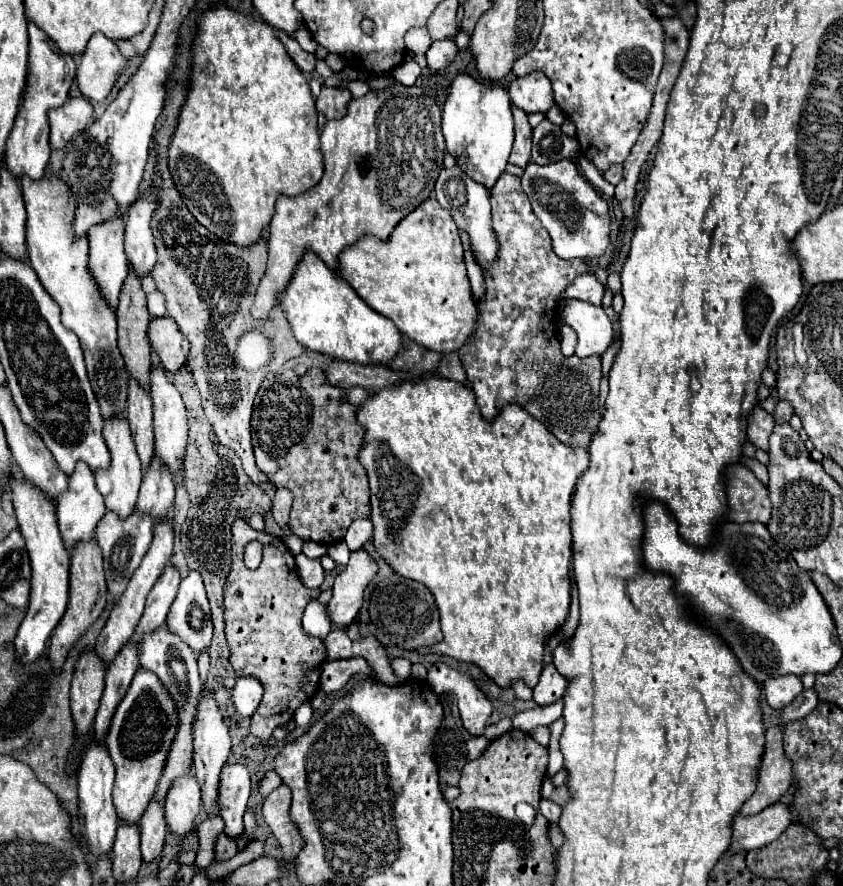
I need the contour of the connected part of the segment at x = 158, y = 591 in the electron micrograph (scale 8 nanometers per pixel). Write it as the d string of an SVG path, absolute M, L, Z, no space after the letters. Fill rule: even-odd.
M168 564L162 572L162 576L158 578L158 582L154 584L154 588L148 594L146 600L146 610L144 616L134 632L134 640L140 640L144 632L150 632L154 628L158 628L158 624L166 622L166 614L176 598L178 592L178 584L180 584L180 572L174 568L174 564Z

